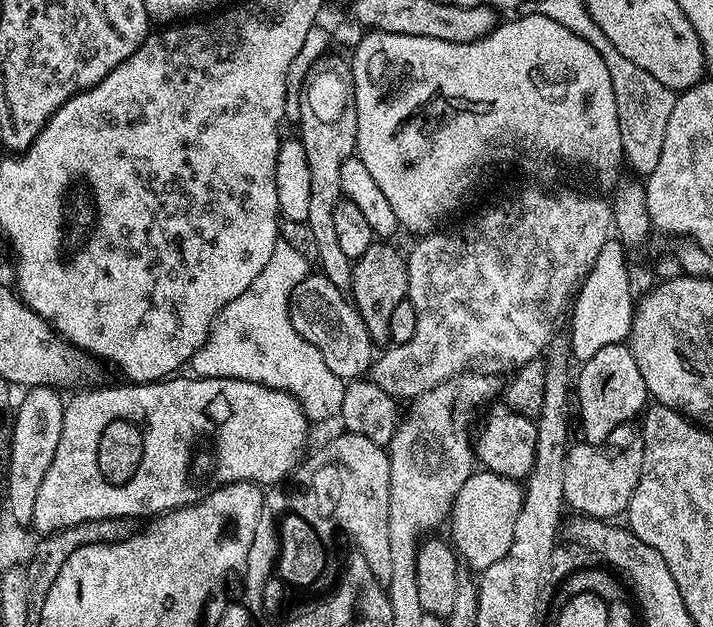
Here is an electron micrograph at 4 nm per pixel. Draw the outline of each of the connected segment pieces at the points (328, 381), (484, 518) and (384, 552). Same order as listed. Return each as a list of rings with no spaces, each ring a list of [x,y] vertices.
[[[277,239],[274,254],[270,254],[270,262],[262,269],[262,274],[234,298],[216,315],[208,341],[192,355],[190,361],[191,375],[202,380],[245,380],[258,382],[267,388],[289,392],[304,407],[304,414],[309,421],[329,418],[340,414],[342,410],[342,394],[346,381],[338,378],[330,366],[326,366],[326,358],[318,354],[318,350],[310,342],[306,342],[292,325],[292,316],[288,312],[290,294],[298,282],[310,275],[310,263],[298,254],[284,240]]]
[[[476,470],[466,482],[462,482],[462,490],[458,490],[452,503],[450,543],[457,557],[467,567],[469,564],[477,570],[494,566],[494,562],[510,550],[510,542],[514,540],[514,522],[518,522],[523,501],[524,489],[517,481],[487,470]]]
[[[344,431],[334,441],[309,451],[295,469],[295,476],[296,493],[292,496],[291,507],[297,513],[303,514],[306,522],[313,525],[317,523],[316,516],[325,516],[326,519],[333,520],[356,543],[353,544],[355,551],[366,558],[377,582],[381,586],[387,586],[391,573],[390,458],[387,448],[378,446],[378,442],[370,442],[370,438],[362,438],[362,434]]]

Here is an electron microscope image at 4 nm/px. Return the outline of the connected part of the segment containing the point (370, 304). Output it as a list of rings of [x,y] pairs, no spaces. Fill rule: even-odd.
[[[372,242],[352,265],[350,299],[370,334],[373,345],[384,346],[390,341],[390,314],[398,302],[408,295],[408,261],[392,242]]]

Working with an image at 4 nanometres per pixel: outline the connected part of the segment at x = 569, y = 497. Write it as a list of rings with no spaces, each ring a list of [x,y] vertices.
[[[587,442],[573,443],[562,466],[563,496],[567,507],[579,515],[612,520],[625,513],[638,478],[642,474],[643,447],[628,448],[625,452],[603,452],[603,447]]]

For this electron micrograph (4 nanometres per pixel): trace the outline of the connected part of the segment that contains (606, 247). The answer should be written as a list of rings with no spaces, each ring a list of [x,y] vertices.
[[[609,238],[602,246],[594,266],[588,271],[588,277],[580,283],[580,287],[570,304],[570,316],[572,312],[572,336],[570,335],[570,352],[577,361],[583,362],[594,358],[602,346],[611,344],[623,344],[627,341],[628,333],[632,331],[632,314],[634,311],[634,299],[630,294],[628,281],[628,267],[624,262],[626,249],[619,240]]]

